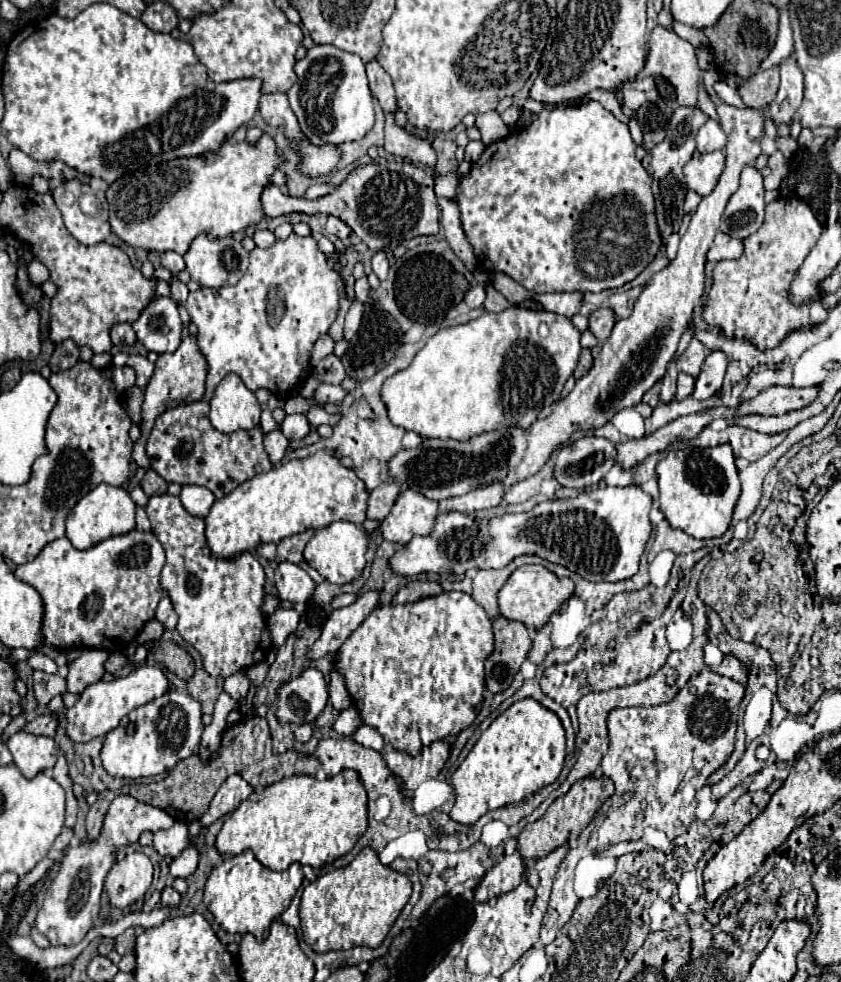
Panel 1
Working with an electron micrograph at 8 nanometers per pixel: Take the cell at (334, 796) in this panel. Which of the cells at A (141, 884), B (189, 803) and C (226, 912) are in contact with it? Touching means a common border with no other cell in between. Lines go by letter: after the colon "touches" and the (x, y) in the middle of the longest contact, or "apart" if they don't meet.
A: apart
B: touches (284, 778)
C: touches (264, 864)

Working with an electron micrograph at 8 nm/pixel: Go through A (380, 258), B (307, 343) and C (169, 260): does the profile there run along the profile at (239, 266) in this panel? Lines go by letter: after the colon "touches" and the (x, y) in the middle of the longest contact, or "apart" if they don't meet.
A: apart
B: touches (234, 284)
C: touches (184, 262)

